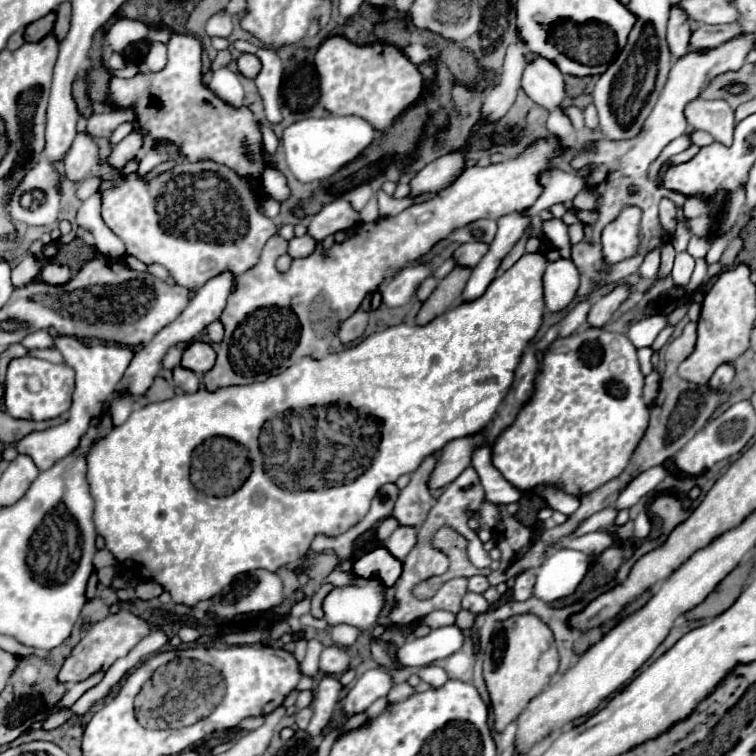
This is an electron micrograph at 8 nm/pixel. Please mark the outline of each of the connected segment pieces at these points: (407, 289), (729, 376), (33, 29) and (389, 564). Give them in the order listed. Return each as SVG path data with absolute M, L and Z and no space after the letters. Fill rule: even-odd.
M411 265L405 267L403 271L399 271L399 275L395 275L391 281L387 281L381 289L381 297L383 303L387 307L401 307L405 305L411 295L415 293L415 289L419 287L419 283L423 279L427 279L431 275L431 269L427 265Z
M727 363L727 365L721 365L721 367L713 373L713 377L711 377L711 381L709 381L709 387L711 387L713 391L725 391L731 381L733 381L733 365Z
M51 11L45 17L31 23L25 29L25 41L41 41L43 37L47 37L53 31L53 23L55 23L55 11Z
M383 547L365 553L361 559L355 561L353 565L353 575L371 579L373 575L381 579L385 587L393 587L395 581L401 575L401 563Z

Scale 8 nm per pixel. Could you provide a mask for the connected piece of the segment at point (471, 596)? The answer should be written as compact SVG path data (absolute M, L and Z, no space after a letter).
M467 593L467 595L463 597L463 609L479 615L479 613L485 613L485 611L489 609L489 603L487 603L485 597L479 595L479 593Z

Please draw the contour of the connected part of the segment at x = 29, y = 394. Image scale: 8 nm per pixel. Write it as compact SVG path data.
M17 357L11 359L7 365L3 401L11 417L47 421L69 411L73 389L75 389L75 371L71 371L69 365L55 365L37 357Z

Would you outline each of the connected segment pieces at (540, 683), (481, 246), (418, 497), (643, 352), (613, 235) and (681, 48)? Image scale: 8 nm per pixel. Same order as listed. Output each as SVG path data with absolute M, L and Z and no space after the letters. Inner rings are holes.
M517 615L515 619L507 619L497 625L483 659L483 679L491 699L495 731L501 733L519 717L527 703L549 685L557 667L559 655L555 651L555 639L551 631L547 631L547 625L539 623L535 615Z
M465 243L465 245L459 245L455 249L453 259L455 259L457 265L473 269L487 251L489 251L489 247L485 243Z
M427 457L417 471L413 471L409 485L401 491L395 509L393 509L393 517L399 521L399 525L405 527L419 527L423 523L423 519L427 519L427 513L431 509L433 497L431 497L431 489L427 489L431 471L435 467L435 457Z
M641 347L639 351L637 351L637 355L639 355L639 363L641 363L641 371L643 373L651 373L651 355L653 355L653 349L651 347Z
M625 207L621 215L603 229L603 255L605 263L619 263L639 249L639 219L641 211L637 207Z
M671 5L671 17L669 17L669 27L667 27L667 41L669 49L675 57L683 57L689 51L689 15L677 5Z

